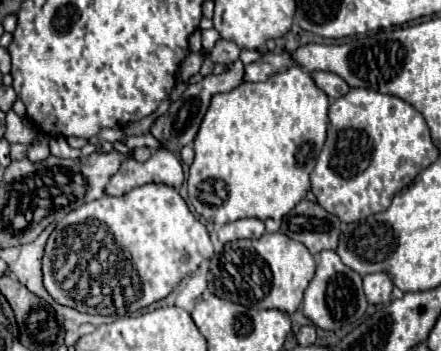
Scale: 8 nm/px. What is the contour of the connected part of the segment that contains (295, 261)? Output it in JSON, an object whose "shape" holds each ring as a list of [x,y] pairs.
{"shape":[[[282,232],[264,234],[258,240],[234,240],[224,244],[224,250],[210,260],[208,286],[220,298],[248,306],[248,308],[276,308],[282,312],[296,312],[302,304],[302,294],[314,278],[316,258],[302,246],[286,238]]]}

